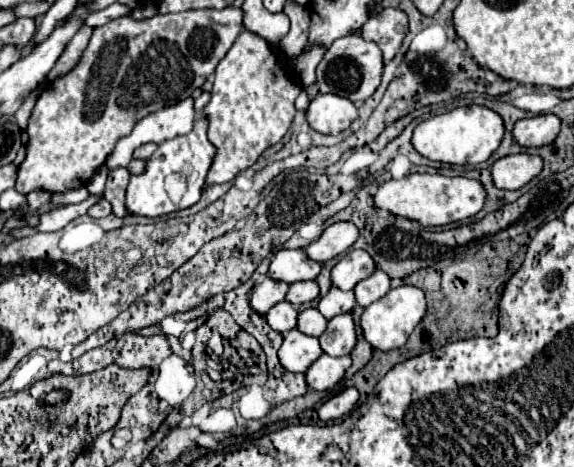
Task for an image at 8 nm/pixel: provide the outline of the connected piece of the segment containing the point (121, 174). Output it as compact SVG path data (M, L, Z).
M116 169L108 175L106 181L106 191L104 191L104 199L110 201L112 205L112 213L116 217L128 217L130 211L124 205L124 195L126 195L126 187L128 187L128 179L130 173L128 169Z

